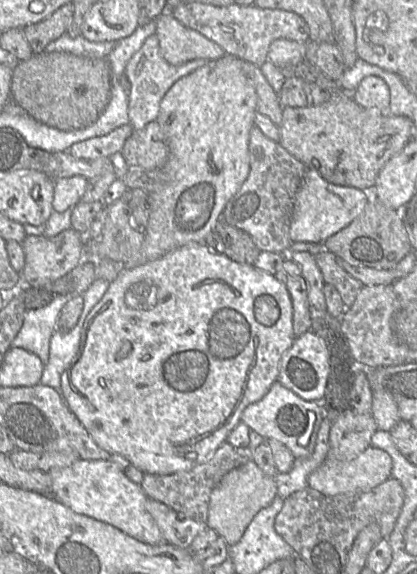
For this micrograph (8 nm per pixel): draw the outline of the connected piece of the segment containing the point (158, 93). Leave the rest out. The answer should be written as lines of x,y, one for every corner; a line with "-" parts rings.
156,34
149,36
142,47
133,54
125,67
125,75
130,84
128,93
128,117
133,130
140,130
151,121
155,121
160,112
160,103
166,92
180,78
204,66
208,61
196,59
180,66
169,64
161,55

